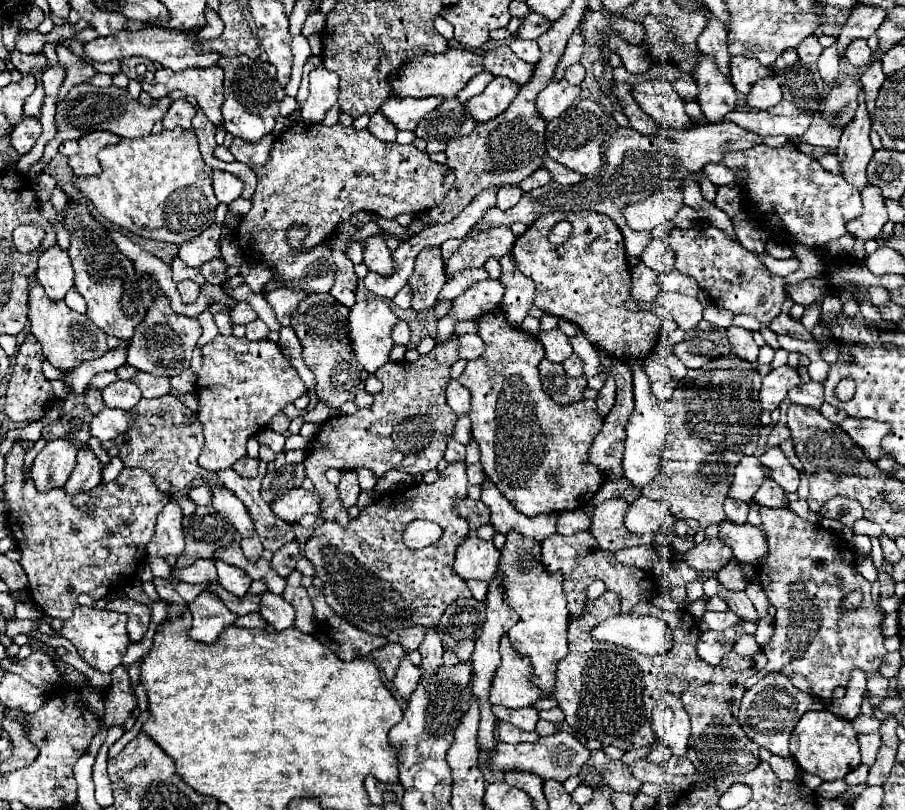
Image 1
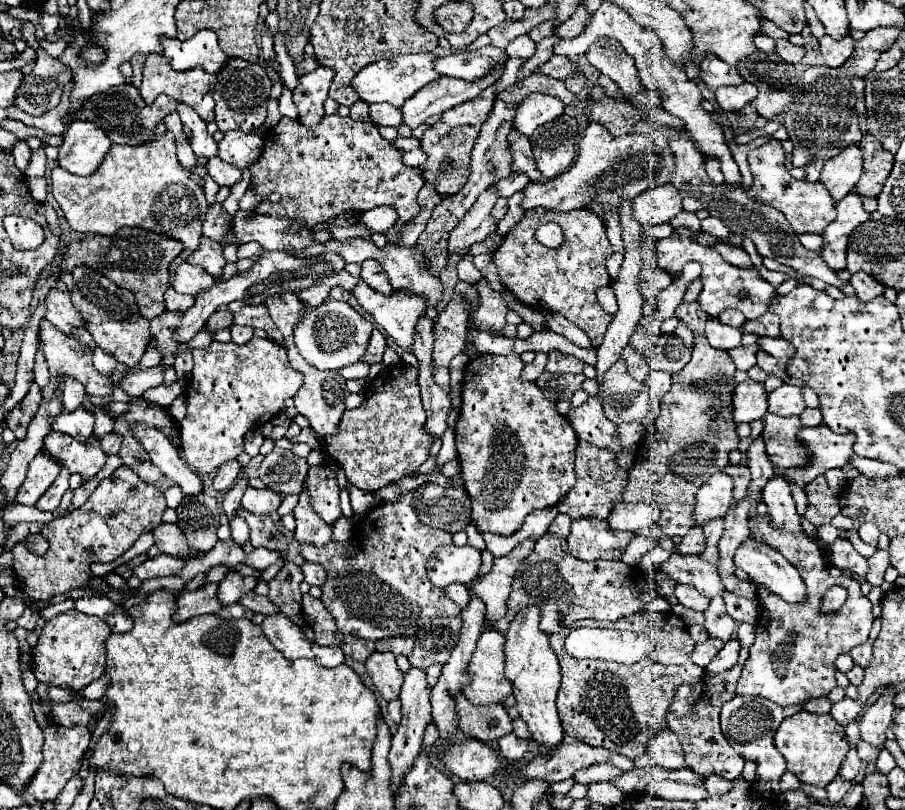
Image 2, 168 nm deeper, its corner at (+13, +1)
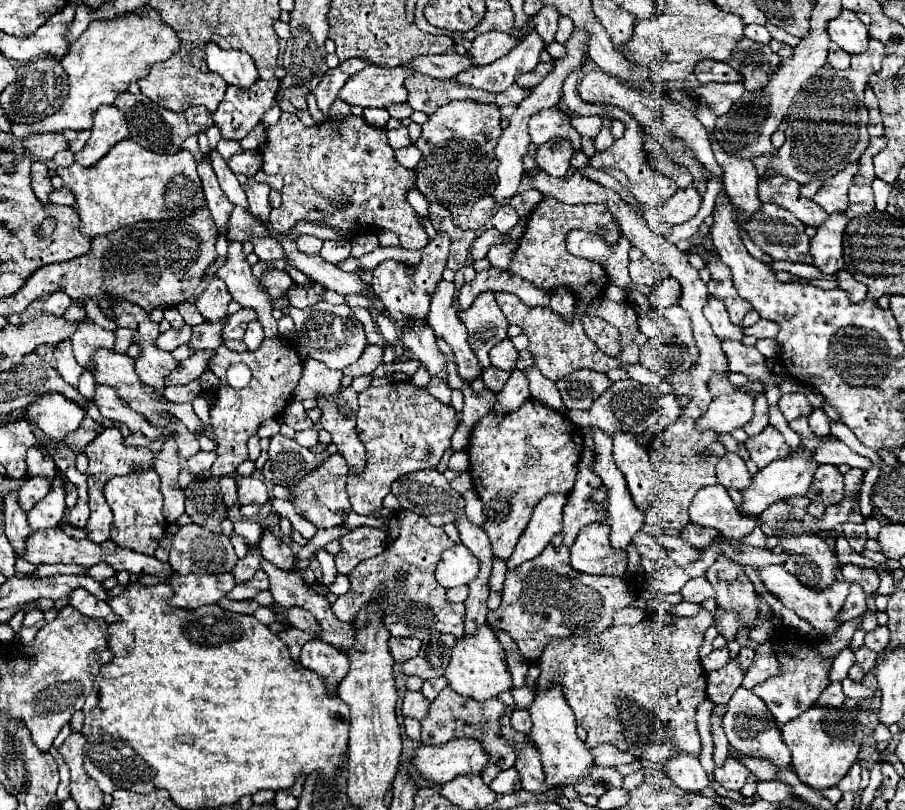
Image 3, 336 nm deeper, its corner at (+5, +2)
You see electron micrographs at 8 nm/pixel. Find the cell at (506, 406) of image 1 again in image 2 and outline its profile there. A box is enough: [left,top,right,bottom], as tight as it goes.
[454,354,578,536]

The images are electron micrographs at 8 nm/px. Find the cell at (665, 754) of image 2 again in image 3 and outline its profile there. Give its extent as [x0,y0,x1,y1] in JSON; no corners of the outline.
[665,753,708,791]

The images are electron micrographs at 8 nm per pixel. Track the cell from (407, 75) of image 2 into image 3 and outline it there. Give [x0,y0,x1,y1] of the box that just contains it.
[338,65,416,107]

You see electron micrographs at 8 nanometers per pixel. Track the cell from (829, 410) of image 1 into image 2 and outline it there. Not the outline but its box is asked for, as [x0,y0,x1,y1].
[800,408,822,426]

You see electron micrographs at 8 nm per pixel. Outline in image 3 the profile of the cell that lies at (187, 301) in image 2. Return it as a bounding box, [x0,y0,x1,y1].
[176,301,204,325]

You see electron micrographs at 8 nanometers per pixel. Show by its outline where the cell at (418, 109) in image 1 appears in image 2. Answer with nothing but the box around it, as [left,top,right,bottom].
[400,68,502,128]

